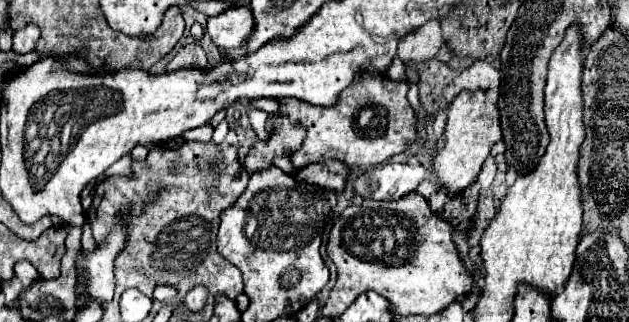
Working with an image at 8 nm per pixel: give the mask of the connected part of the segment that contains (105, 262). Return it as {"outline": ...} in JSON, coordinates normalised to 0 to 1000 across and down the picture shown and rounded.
{"outline":[[[186,705],[161,767],[151,767],[145,792],[122,798],[122,842],[138,854],[138,910],[161,947],[180,929],[180,898],[183,898],[180,811],[199,761],[196,730],[199,724]]]}

